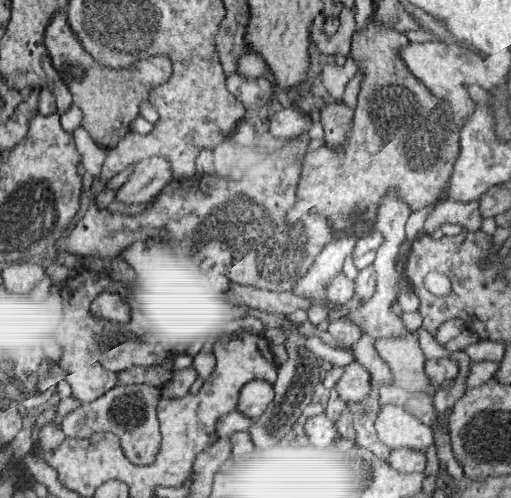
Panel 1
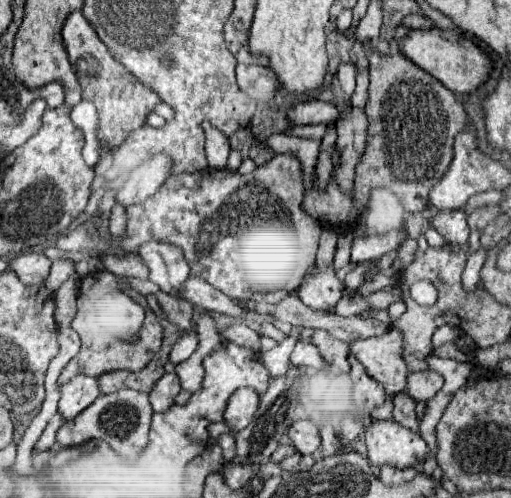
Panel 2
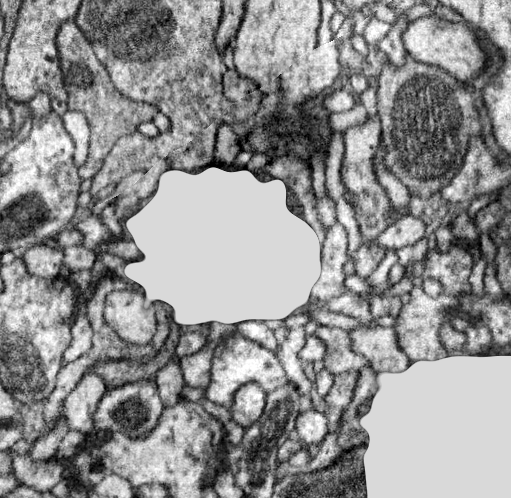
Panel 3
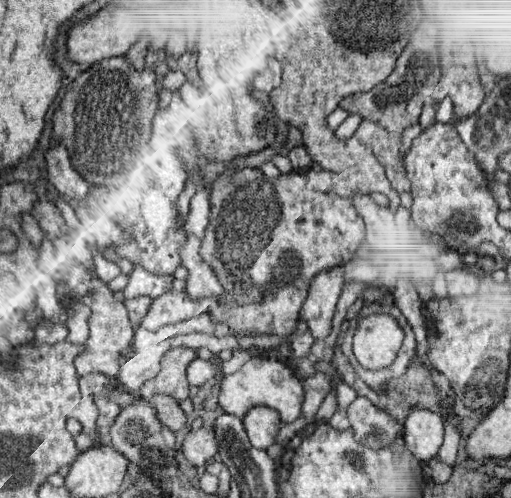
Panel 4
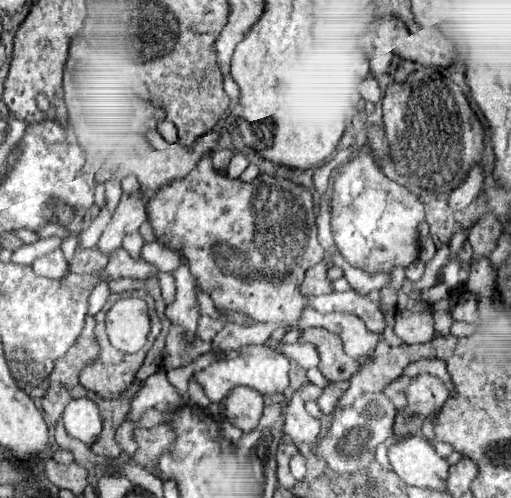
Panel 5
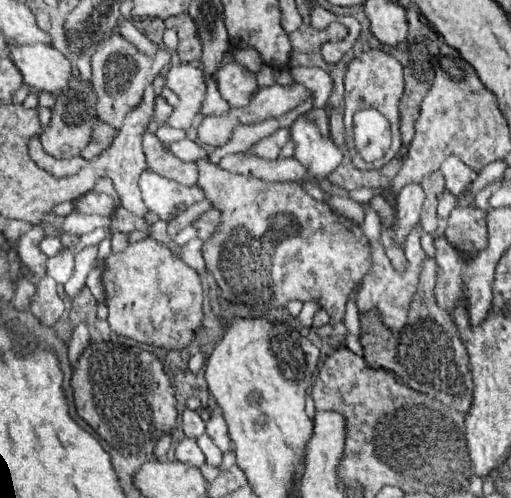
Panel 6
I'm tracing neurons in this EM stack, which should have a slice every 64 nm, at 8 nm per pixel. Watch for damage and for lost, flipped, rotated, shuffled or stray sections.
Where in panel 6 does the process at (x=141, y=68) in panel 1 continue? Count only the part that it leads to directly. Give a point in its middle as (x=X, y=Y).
(x=428, y=354)

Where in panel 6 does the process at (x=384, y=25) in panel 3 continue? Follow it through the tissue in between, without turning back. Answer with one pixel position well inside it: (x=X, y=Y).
(x=187, y=451)

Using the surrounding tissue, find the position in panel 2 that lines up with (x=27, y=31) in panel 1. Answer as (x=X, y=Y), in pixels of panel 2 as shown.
(x=38, y=23)

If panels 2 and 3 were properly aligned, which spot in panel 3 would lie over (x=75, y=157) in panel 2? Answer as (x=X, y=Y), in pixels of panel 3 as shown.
(x=65, y=164)

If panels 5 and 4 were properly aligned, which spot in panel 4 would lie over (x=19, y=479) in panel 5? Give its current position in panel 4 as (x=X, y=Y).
(x=488, y=497)

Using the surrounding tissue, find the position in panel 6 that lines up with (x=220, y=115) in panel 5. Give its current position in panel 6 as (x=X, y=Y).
(x=314, y=377)

